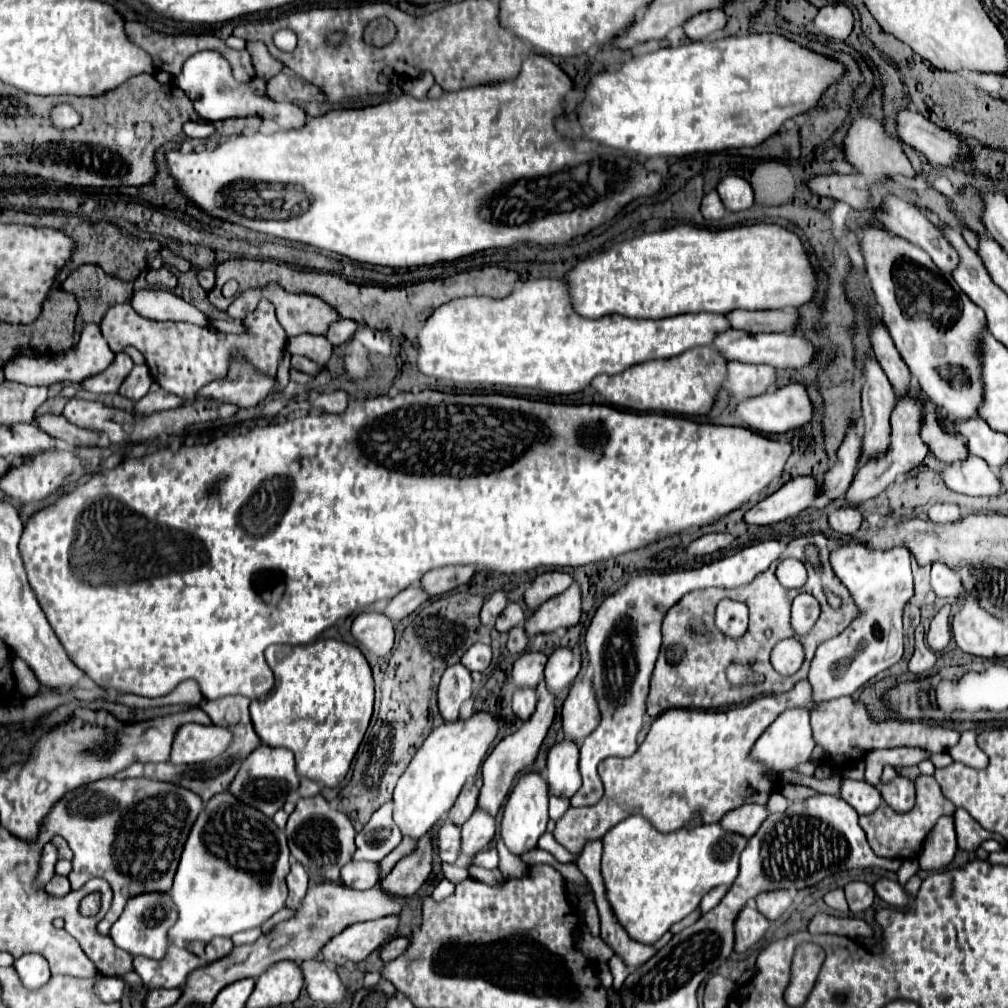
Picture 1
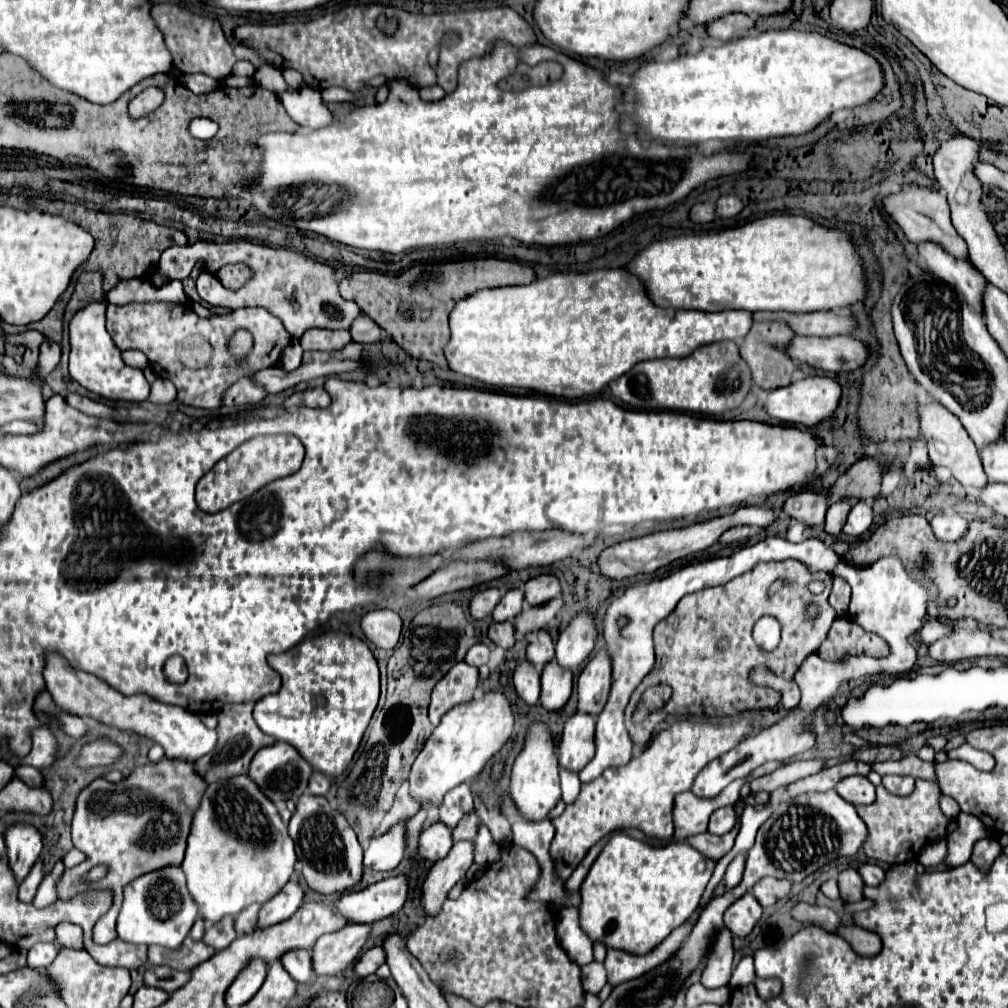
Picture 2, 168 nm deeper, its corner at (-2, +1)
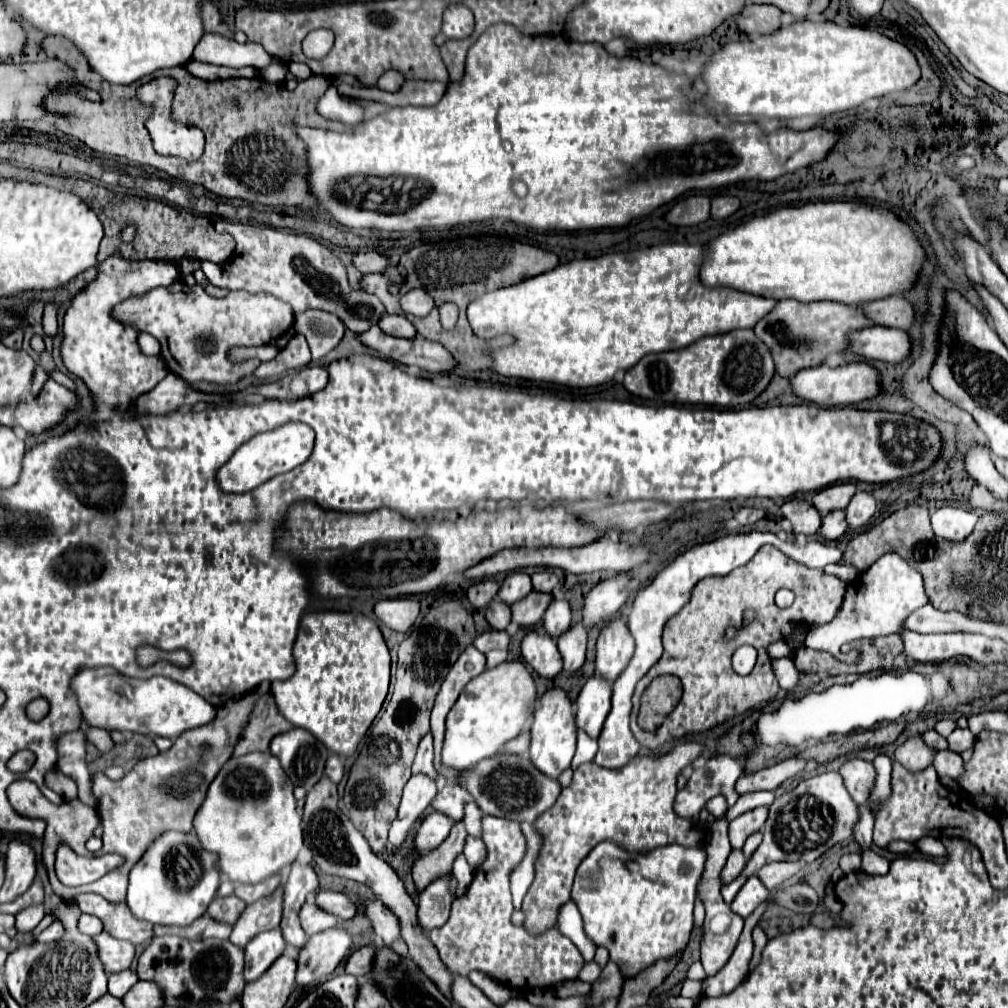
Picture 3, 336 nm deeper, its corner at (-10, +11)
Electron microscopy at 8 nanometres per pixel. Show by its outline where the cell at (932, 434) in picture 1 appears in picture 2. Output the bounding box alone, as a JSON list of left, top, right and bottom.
[918,400,986,488]

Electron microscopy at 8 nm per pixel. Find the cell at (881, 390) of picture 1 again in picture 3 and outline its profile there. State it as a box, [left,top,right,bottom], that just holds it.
[812,482,856,514]

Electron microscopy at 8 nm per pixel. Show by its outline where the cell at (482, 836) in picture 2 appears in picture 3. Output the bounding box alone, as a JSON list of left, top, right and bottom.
[462,802,484,838]

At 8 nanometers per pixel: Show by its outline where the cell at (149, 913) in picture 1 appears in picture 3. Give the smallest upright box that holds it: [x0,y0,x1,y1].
[126,830,220,926]

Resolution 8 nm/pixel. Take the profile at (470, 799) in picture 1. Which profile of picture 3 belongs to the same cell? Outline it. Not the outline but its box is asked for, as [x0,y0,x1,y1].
[432,784,472,822]

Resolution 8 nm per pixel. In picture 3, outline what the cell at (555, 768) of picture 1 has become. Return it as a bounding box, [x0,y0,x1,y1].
[576,674,612,738]

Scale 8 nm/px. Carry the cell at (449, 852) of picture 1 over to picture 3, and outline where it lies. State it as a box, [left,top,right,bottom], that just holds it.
[414,812,452,854]

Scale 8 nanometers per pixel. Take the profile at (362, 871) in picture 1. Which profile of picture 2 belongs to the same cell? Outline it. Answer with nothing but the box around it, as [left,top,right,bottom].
[364,822,406,872]

